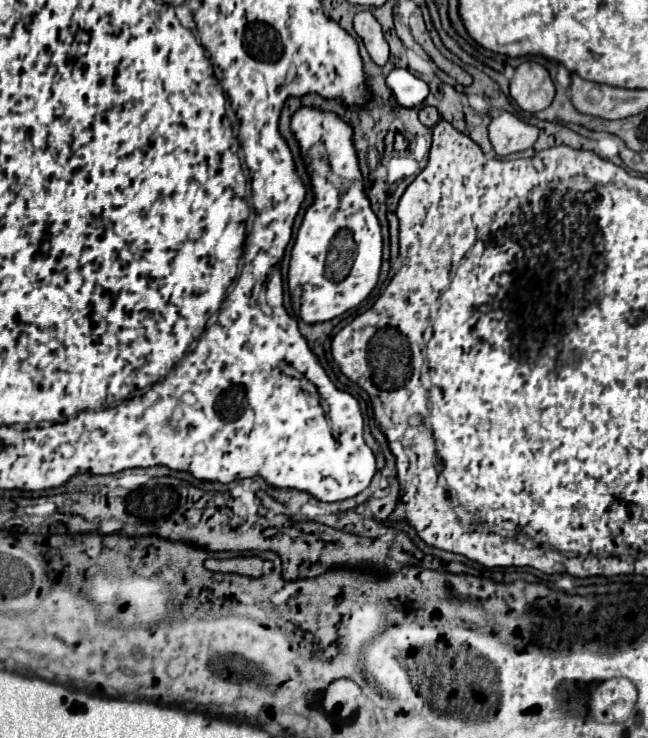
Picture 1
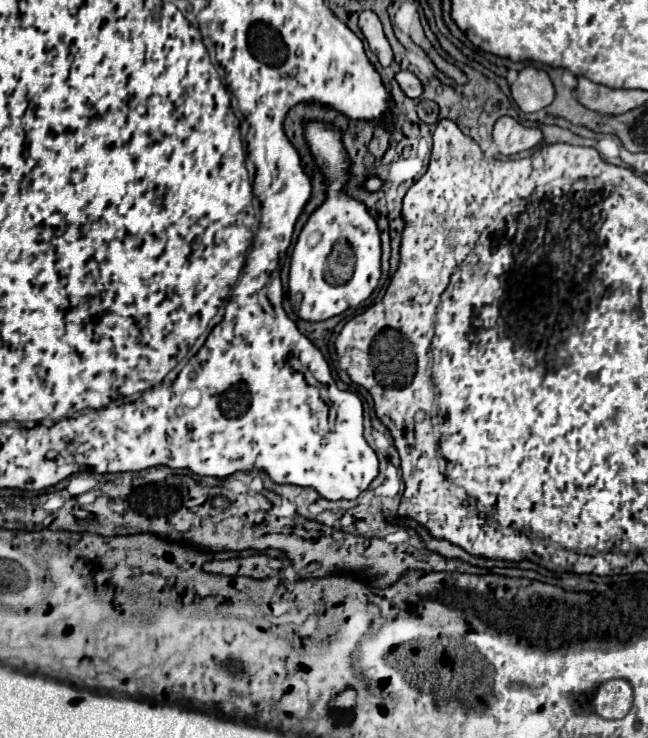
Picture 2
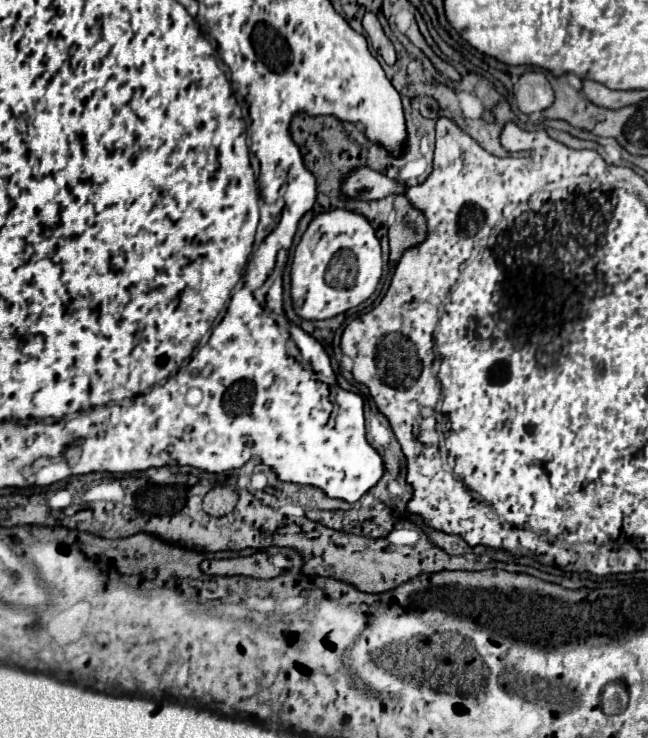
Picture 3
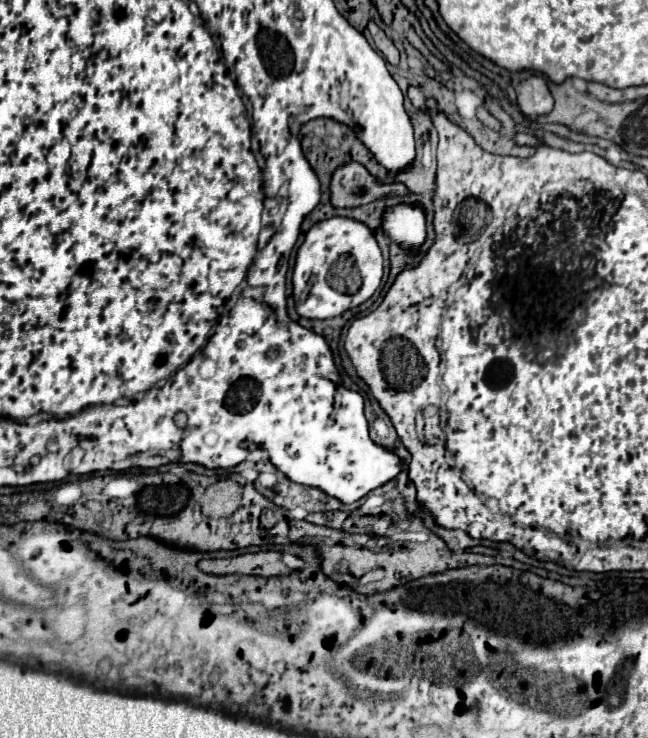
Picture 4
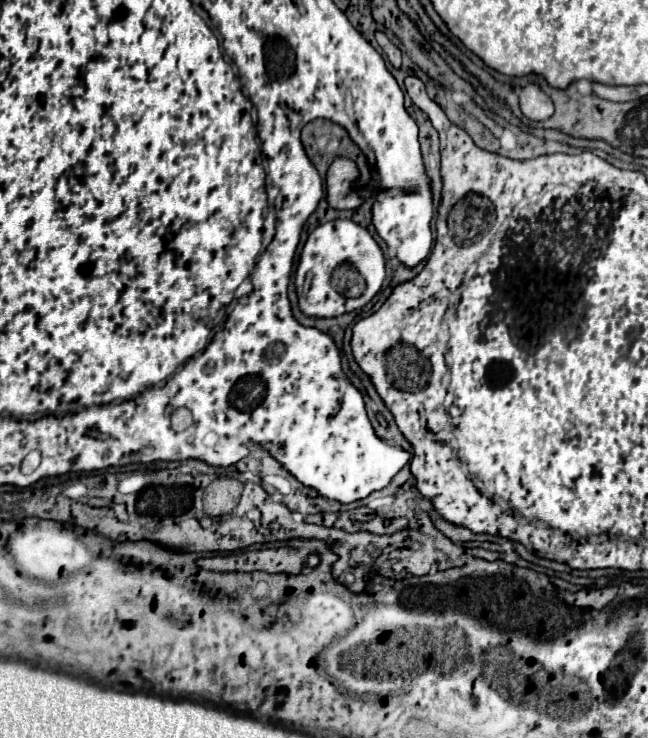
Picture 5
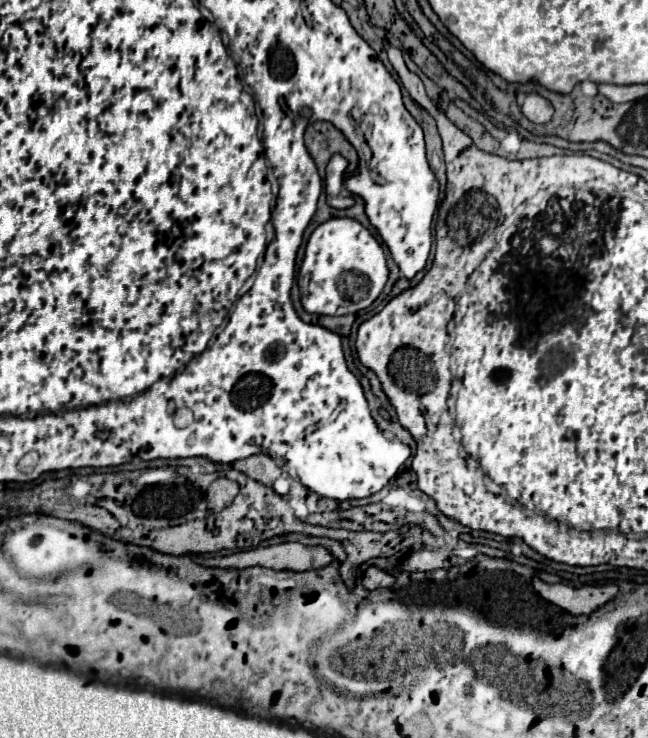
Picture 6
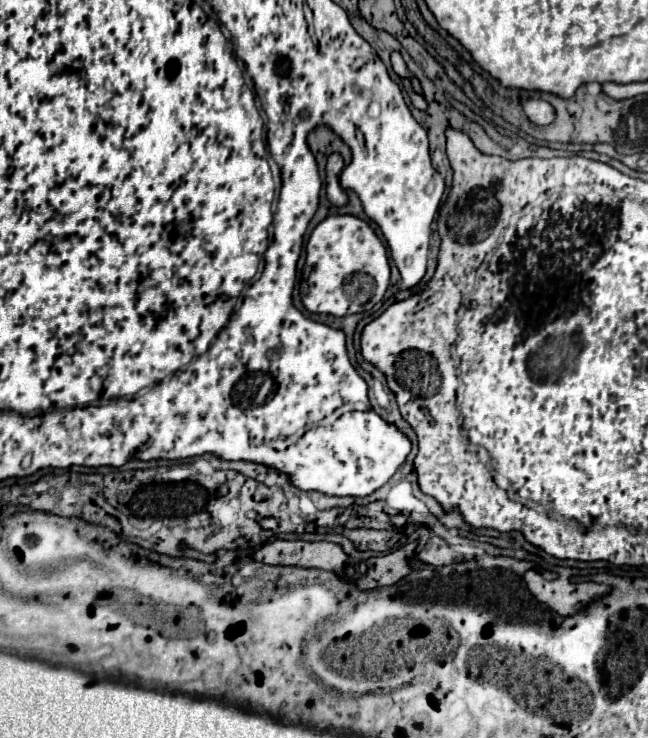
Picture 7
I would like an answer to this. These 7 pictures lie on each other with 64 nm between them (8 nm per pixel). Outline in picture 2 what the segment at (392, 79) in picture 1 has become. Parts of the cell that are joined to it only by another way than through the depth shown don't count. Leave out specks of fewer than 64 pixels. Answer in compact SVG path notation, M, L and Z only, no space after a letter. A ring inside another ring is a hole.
M400 70L400 72L396 73L395 79L400 84L400 88L402 88L402 92L408 96L408 98L412 98L412 100L418 100L420 96L422 96L422 82L412 74L412 72L408 72L408 70Z

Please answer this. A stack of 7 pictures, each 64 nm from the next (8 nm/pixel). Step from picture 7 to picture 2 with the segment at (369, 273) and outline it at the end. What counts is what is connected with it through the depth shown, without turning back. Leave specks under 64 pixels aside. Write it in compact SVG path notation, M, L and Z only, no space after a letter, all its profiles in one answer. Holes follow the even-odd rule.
M304 120L304 140L310 148L310 154L316 158L322 174L326 176L324 178L326 198L320 204L320 208L316 208L310 214L308 222L304 224L304 228L296 240L296 246L292 252L292 262L290 262L288 286L290 286L290 302L292 302L294 312L302 320L320 322L320 320L328 320L332 316L338 316L352 306L358 306L378 286L378 280L380 280L380 230L376 226L376 220L370 216L366 204L358 202L348 192L344 192L344 186L350 180L352 162L348 158L344 144L342 144L342 132L332 128L326 122Z

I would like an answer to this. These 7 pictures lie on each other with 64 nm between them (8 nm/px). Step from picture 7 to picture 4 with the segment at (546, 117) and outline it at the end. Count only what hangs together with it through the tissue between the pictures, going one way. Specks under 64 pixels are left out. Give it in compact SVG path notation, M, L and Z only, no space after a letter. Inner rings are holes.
M530 76L518 86L520 86L520 110L524 116L542 116L552 110L554 100L542 76Z

